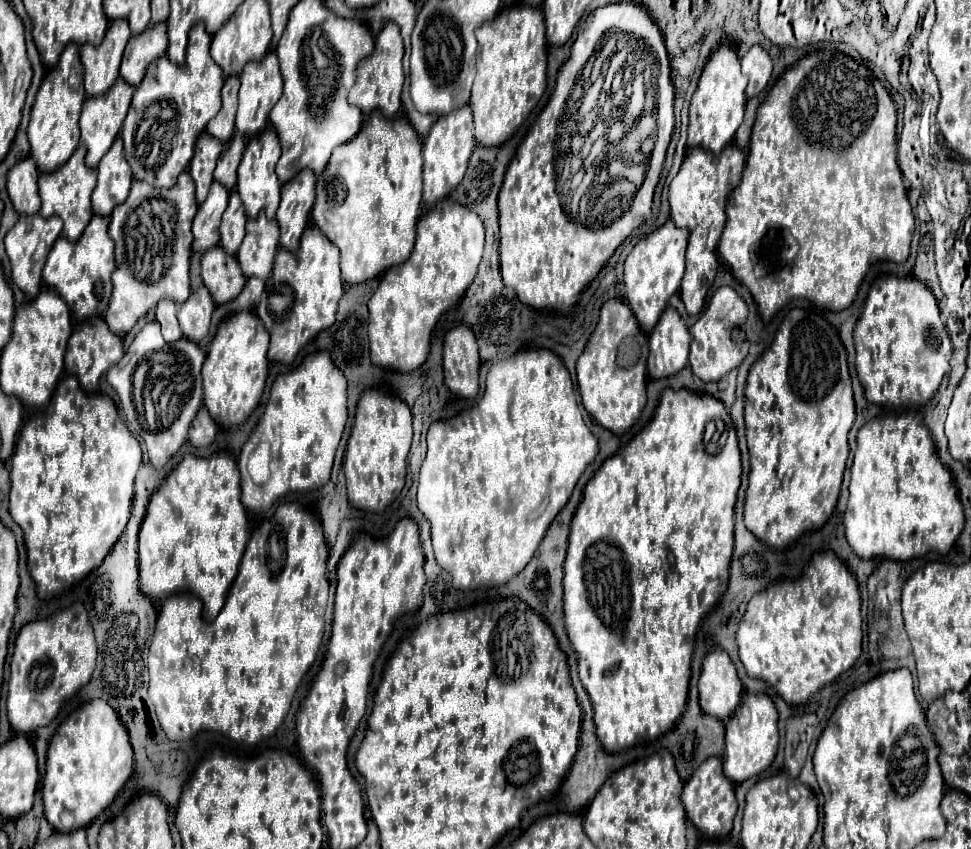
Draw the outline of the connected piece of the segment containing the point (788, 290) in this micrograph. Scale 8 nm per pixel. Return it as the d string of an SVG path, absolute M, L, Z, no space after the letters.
M821 50L819 54L811 54L801 58L797 64L787 68L781 78L775 82L775 86L769 90L769 96L763 100L763 104L757 110L757 120L753 126L753 136L749 144L749 156L747 156L747 166L743 172L743 178L737 188L733 188L729 202L727 202L727 224L725 232L719 240L719 254L723 260L731 266L733 276L749 288L753 294L759 314L765 322L769 322L779 308L783 308L789 300L793 298L807 298L813 304L827 308L831 312L845 310L853 304L857 290L875 262L897 262L903 264L909 258L909 246L913 240L913 228L915 228L915 218L911 212L911 204L907 198L907 188L903 184L903 174L897 164L897 140L895 140L895 126L897 126L897 108L887 92L887 88L871 74L871 70L839 52L839 50Z

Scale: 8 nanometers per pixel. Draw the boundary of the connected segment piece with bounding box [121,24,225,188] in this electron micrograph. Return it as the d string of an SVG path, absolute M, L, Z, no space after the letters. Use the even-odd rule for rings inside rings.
M195 24L189 32L185 64L177 66L167 56L149 64L147 74L133 94L131 112L123 122L121 138L125 158L135 180L143 180L155 188L173 188L183 170L187 170L195 142L207 122L219 112L223 70L209 56L211 36L205 24Z

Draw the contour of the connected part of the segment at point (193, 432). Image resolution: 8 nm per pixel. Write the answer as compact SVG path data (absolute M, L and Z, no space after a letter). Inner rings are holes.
M201 406L201 410L197 412L197 416L189 428L189 442L197 448L209 446L215 440L215 434L217 434L217 424L209 416L207 408Z

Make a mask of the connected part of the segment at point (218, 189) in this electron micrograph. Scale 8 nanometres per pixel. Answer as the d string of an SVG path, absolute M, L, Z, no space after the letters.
M213 182L207 200L199 206L193 220L193 254L203 254L219 244L219 224L227 200L229 192L219 182Z

